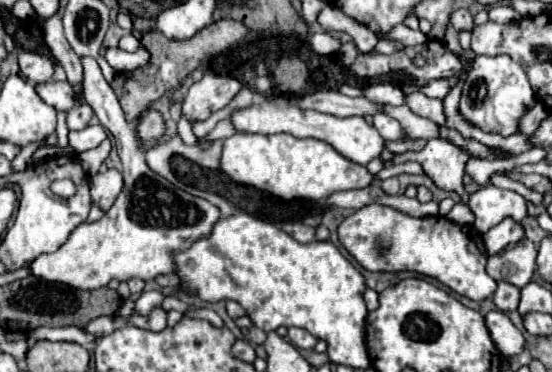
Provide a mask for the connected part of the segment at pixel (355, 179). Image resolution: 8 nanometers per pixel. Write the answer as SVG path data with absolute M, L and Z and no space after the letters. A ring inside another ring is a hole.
M234 134L224 140L220 170L234 182L270 192L282 200L322 200L334 192L368 188L374 174L338 154L330 144L314 138L294 138L292 134Z

